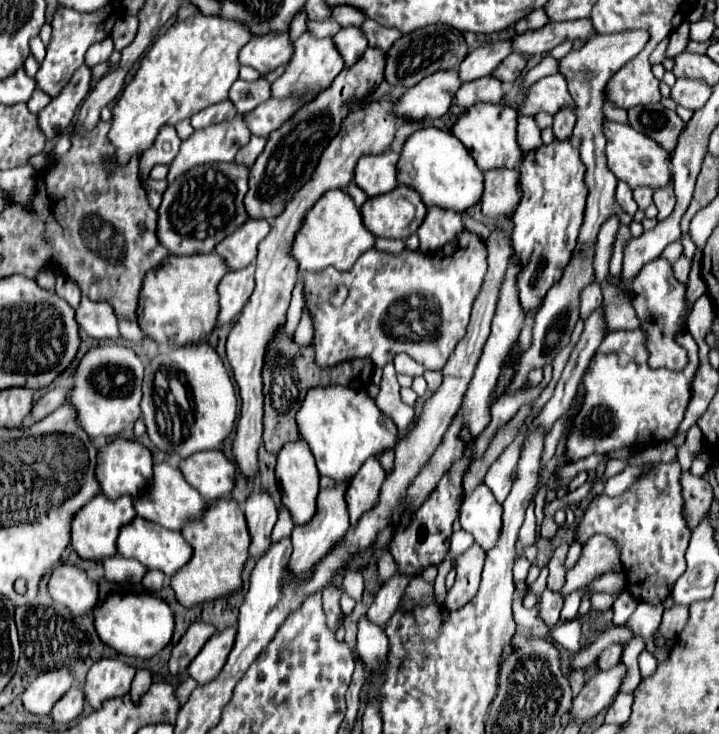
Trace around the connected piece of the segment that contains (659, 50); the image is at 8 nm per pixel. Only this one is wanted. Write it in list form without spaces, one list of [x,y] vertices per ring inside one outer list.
[[[666,37],[663,39],[656,47],[656,49],[653,51],[653,53],[650,55],[649,60],[651,61],[652,65],[662,63],[666,56],[666,50],[669,44],[669,38]]]

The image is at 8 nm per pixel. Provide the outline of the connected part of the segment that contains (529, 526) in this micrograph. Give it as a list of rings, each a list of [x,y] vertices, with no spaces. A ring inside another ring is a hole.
[[[531,501],[531,505],[527,507],[527,517],[525,523],[521,525],[519,531],[519,541],[517,541],[517,555],[523,555],[523,547],[535,543],[537,539],[537,519],[535,519],[535,503]]]

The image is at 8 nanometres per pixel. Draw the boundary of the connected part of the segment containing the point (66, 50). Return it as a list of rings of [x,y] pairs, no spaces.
[[[65,7],[57,9],[57,13],[53,17],[53,35],[51,35],[51,43],[47,47],[47,57],[35,75],[37,89],[49,97],[55,97],[63,89],[63,85],[67,85],[67,81],[71,79],[75,69],[83,65],[87,49],[95,41],[103,41],[105,37],[111,35],[111,29],[117,19],[119,19],[119,15],[107,15],[105,7],[95,13],[75,13]]]

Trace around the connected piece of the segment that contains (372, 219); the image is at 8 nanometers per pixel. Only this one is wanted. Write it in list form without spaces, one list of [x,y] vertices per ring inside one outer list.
[[[399,185],[383,197],[369,197],[361,207],[363,223],[377,237],[407,239],[423,223],[427,207],[419,193],[407,185]]]

